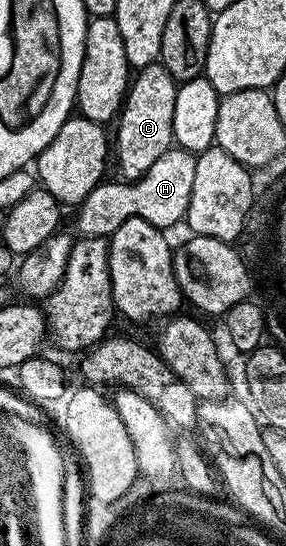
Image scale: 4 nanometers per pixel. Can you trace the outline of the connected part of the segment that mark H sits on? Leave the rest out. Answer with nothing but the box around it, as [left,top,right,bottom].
[75,146,196,238]

